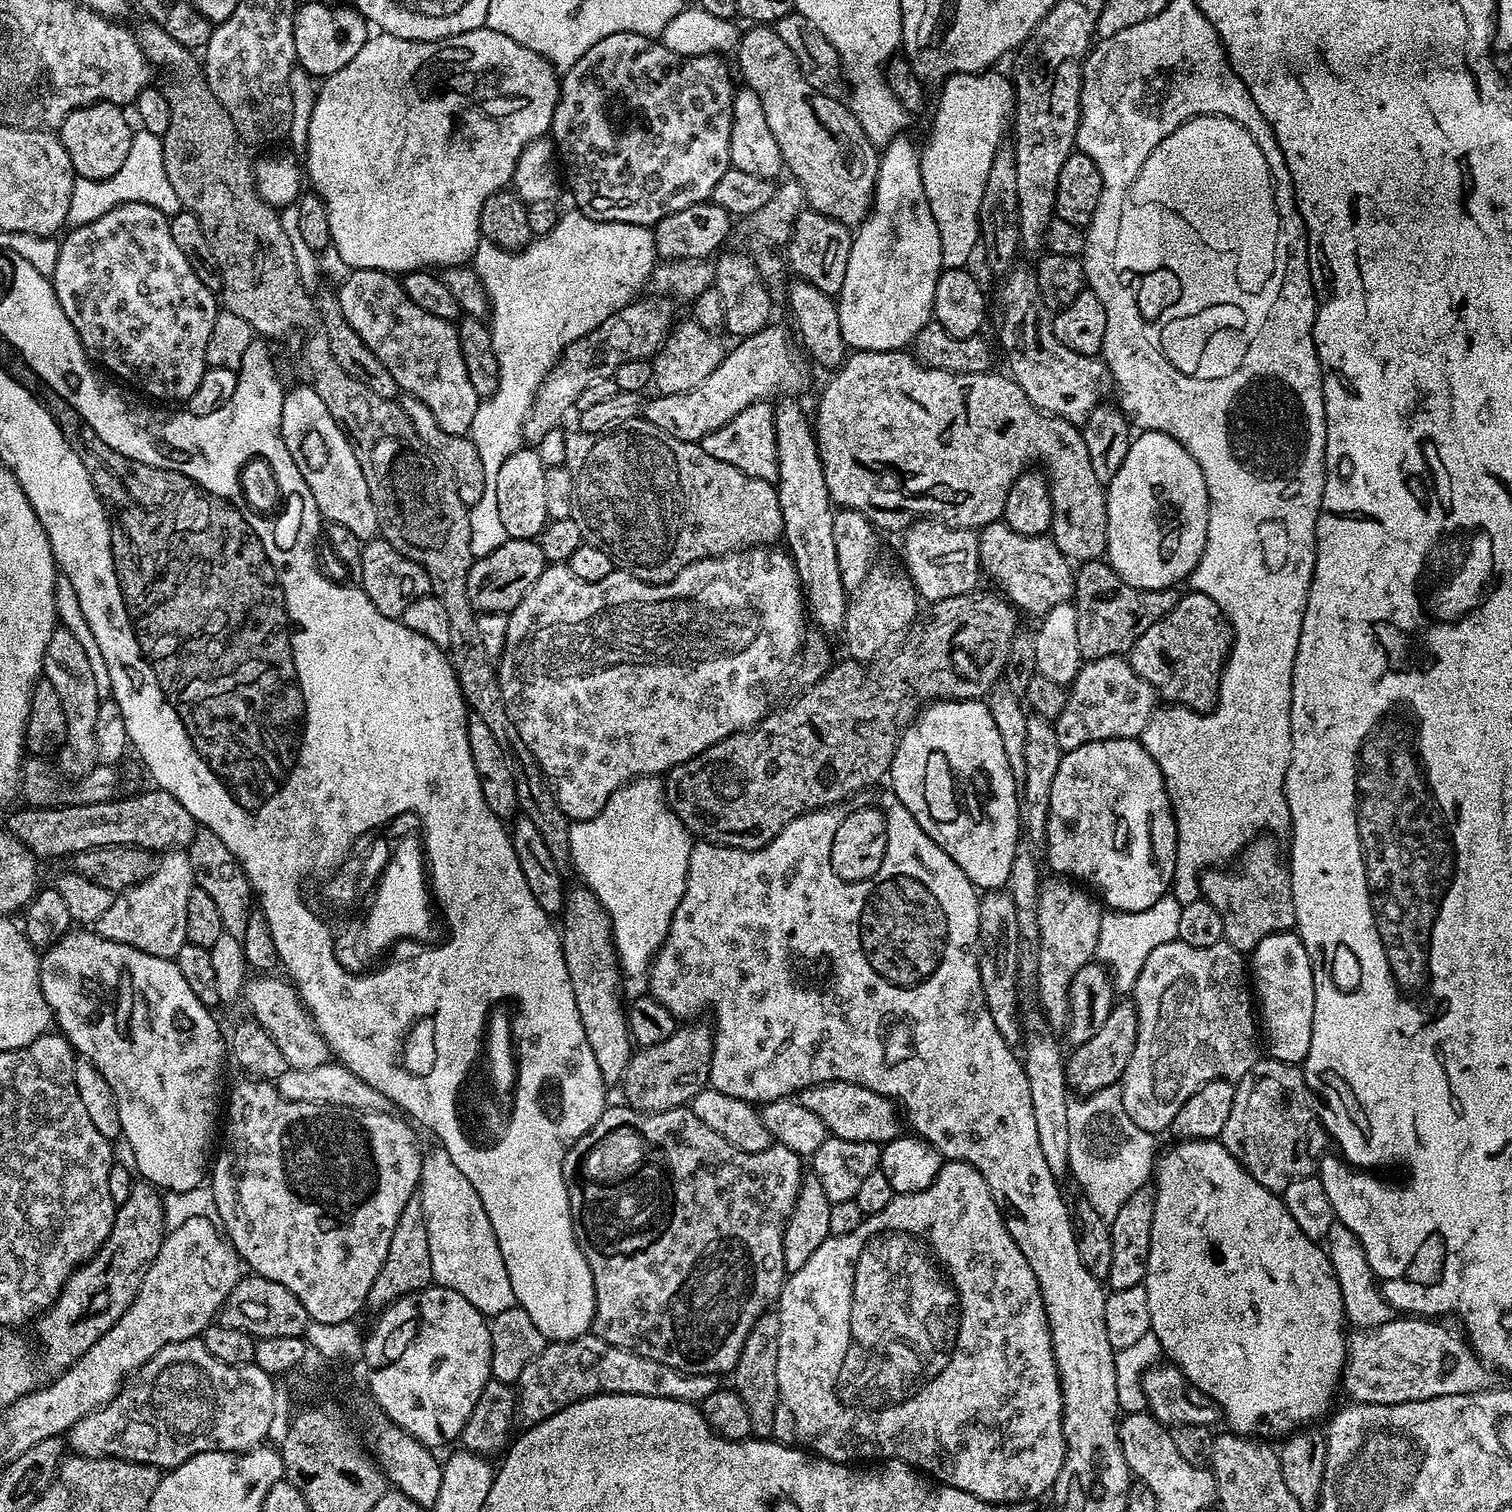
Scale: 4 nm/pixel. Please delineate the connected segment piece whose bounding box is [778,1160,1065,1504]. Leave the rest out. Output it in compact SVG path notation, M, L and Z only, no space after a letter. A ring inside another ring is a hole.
M949 1160L941 1163L938 1170L938 1178L926 1190L911 1192L910 1194L893 1195L890 1206L873 1216L866 1216L862 1226L853 1230L850 1234L841 1236L828 1236L814 1255L804 1263L802 1270L791 1273L785 1279L784 1287L780 1290L778 1301L780 1314L780 1333L778 1334L778 1400L787 1406L790 1414L794 1416L796 1435L809 1444L815 1455L826 1459L835 1460L837 1464L849 1462L868 1462L873 1456L876 1462L883 1460L903 1460L905 1464L921 1473L927 1474L933 1481L941 1484L949 1484L951 1488L966 1490L983 1500L989 1500L991 1504L1018 1504L1021 1502L1035 1501L1035 1496L1051 1493L1054 1482L1058 1478L1058 1470L1062 1470L1064 1461L1064 1427L1062 1426L1062 1394L1060 1393L1060 1375L1054 1362L1054 1350L1050 1338L1050 1326L1046 1318L1046 1310L1042 1302L1042 1294L1038 1290L1038 1278L1034 1278L1034 1270L1026 1262L1022 1250L1010 1238L1010 1230L1006 1230L1004 1216L1000 1208L994 1202L982 1174L974 1170L961 1160ZM890 1232L904 1232L908 1236L919 1238L930 1249L931 1255L942 1265L947 1279L956 1290L956 1299L960 1305L960 1333L956 1336L956 1348L948 1359L948 1365L940 1371L933 1380L929 1380L923 1388L916 1389L907 1400L901 1404L892 1404L889 1408L877 1408L865 1410L863 1408L850 1408L836 1397L836 1379L844 1365L844 1359L848 1353L848 1345L852 1339L850 1334L850 1302L852 1301L852 1287L854 1286L854 1270L858 1262L858 1256L866 1246L866 1242L873 1236Z

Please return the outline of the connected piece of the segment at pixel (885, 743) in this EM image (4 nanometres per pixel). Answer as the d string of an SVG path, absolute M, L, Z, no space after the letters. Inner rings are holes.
M977 590L969 592L967 596L955 596L954 598L935 601L929 607L932 609L925 616L923 613L908 629L903 637L903 640L905 639L904 645L881 668L872 668L876 666L865 667L861 661L851 658L844 658L841 664L839 662L833 663L828 671L819 680L811 683L793 704L788 704L785 708L778 709L777 712L775 710L769 711L755 728L730 734L719 740L714 746L710 746L700 756L674 766L663 777L664 797L670 810L674 810L674 814L688 827L688 831L693 837L707 840L709 844L721 844L727 848L753 852L759 848L765 848L794 817L812 812L816 808L843 805L845 803L843 800L850 799L855 792L860 792L863 788L878 783L883 776L885 779L889 775L900 736L905 728L919 716L921 708L938 700L978 700L987 697L988 693L1003 677L1007 666L1007 655L1010 653L1011 640L1015 638L1018 631L1018 625L1016 625L1018 612L1007 599L1001 598L999 595L996 596L991 596L990 593L983 592L983 590Z

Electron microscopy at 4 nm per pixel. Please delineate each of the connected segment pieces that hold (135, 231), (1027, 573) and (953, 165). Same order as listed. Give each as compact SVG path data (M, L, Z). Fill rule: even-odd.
M130 201L128 204L118 205L117 208L102 214L96 221L73 227L71 229L73 232L65 240L63 238L59 245L60 253L57 256L57 265L54 266L54 272L50 279L52 289L56 292L56 297L66 314L66 318L70 318L70 326L74 326L74 330L78 334L80 345L101 369L103 369L102 367L109 368L114 375L121 376L126 383L141 388L146 395L153 396L156 400L187 402L190 394L194 394L194 390L198 390L198 382L202 382L202 374L204 369L208 367L206 342L210 342L210 330L214 330L218 300L214 293L206 290L206 286L202 286L202 282L198 282L194 270L190 270L190 262L186 262L186 257L179 252L178 246L174 243L174 237L170 235L168 221L169 217L155 209L154 206Z
M1003 519L986 524L978 532L980 538L980 567L992 575L999 591L1021 613L1033 612L1042 618L1059 604L1069 603L1074 596L1074 568L1068 557L1058 550L1051 535L1027 536L1010 530Z
M1000 70L954 74L943 81L940 101L932 116L932 129L928 141L922 144L922 186L926 190L926 202L930 202L930 214L934 214L938 226L944 268L965 267L982 240L982 190L990 174L990 162L994 162L994 154L1005 139L1004 127L1007 124L1009 127L1014 112L1013 81L996 71Z

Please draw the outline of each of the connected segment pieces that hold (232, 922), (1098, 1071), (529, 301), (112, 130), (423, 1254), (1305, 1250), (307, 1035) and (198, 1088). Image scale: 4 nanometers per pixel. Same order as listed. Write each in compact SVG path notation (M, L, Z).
M201 827L194 834L194 838L186 851L190 858L195 887L206 890L206 894L210 894L210 898L218 909L218 915L222 917L224 931L230 933L234 938L242 940L243 935L246 934L247 920L254 911L254 893L242 866L234 858L234 854L230 854L230 846L226 842L222 842L222 838L218 834L214 834L212 829Z
M1124 998L1121 1000L1124 1000L1121 1004L1120 1001L1113 1003L1106 1022L1098 1030L1098 1034L1094 1034L1094 1038L1090 1038L1090 1042L1077 1044L1071 1049L1072 1053L1067 1053L1064 1073L1068 1079L1069 1089L1077 1097L1087 1098L1093 1096L1098 1090L1106 1090L1119 1085L1126 1070L1126 1062L1130 1062L1130 1054L1134 1054L1134 1042L1138 1036L1138 1014L1135 1003L1131 999Z
M571 210L572 212L564 212L560 217L560 221L556 223L556 229L549 236L542 236L533 239L528 247L520 252L507 252L505 248L500 248L496 244L481 242L476 248L474 257L474 269L484 283L488 302L490 305L490 327L492 329L492 341L494 342L494 354L498 354L498 366L500 367L500 378L498 380L498 390L494 395L481 399L478 410L474 414L474 422L470 438L474 442L474 446L478 446L478 454L482 458L482 467L486 470L486 490L482 490L482 498L478 498L478 502L474 502L468 509L468 517L470 518L470 550L473 557L485 556L486 554L494 554L494 550L498 550L498 546L502 546L510 537L506 534L506 526L502 526L502 518L498 518L498 470L502 470L502 462L506 462L506 458L510 458L510 454L514 454L524 444L524 419L530 410L530 406L534 402L537 390L540 389L541 382L547 378L549 372L555 368L561 356L567 351L568 347L578 338L582 338L586 334L590 334L590 330L594 330L602 322L606 322L606 318L614 316L618 310L622 310L633 300L641 295L640 292L645 291L646 285L652 279L652 270L658 263L656 255L656 237L651 227L643 224L615 224L614 222L602 222L601 220L591 220L588 216L583 216L579 210Z
M87 104L85 108L74 110L63 122L61 122L58 135L66 154L70 154L72 171L77 177L82 179L102 180L108 179L117 174L122 164L126 161L126 156L130 152L131 140L134 133L133 126L128 125L128 120L124 117L125 109L119 104Z
M413 1198L406 1202L398 1218L398 1226L394 1226L394 1234L390 1234L390 1250L386 1250L386 1262L382 1262L382 1270L378 1270L374 1286L370 1286L367 1311L379 1314L395 1300L403 1300L412 1292L421 1292L432 1283L430 1238L426 1238L426 1218L422 1214L422 1202L418 1198Z
M1185 1140L1176 1142L1168 1153L1161 1155L1154 1164L1154 1191L1156 1205L1152 1215L1152 1241L1148 1255L1148 1273L1144 1276L1144 1289L1150 1302L1152 1333L1158 1338L1161 1353L1180 1369L1194 1386L1213 1401L1233 1433L1251 1434L1256 1438L1268 1438L1271 1432L1291 1434L1316 1420L1328 1408L1332 1395L1338 1392L1346 1359L1346 1321L1344 1303L1338 1286L1338 1278L1328 1261L1327 1251L1317 1241L1306 1238L1302 1230L1290 1218L1283 1199L1277 1193L1266 1190L1215 1140Z
M260 974L256 977L245 984L242 1004L248 1007L247 1015L257 1020L266 1030L266 1034L274 1038L274 1046L282 1050L282 1058L286 1058L289 1068L314 1070L314 1066L329 1063L329 1046L324 1041L324 1035L317 1030L312 1021L312 1013L304 1007L304 1001L300 999L295 987L287 979L279 980L276 974Z
M69 930L57 944L53 944L39 957L40 982L42 994L49 1004L51 1019L55 1027L70 1041L73 1049L83 1059L88 1060L110 1082L110 1090L114 1090L114 1098L118 1102L118 1118L123 1139L128 1139L128 1148L136 1159L134 1168L140 1172L147 1183L163 1190L165 1193L194 1190L201 1187L206 1180L206 1169L218 1140L218 1125L222 1120L222 1092L220 1096L220 1071L226 1060L226 1036L220 1033L213 1013L190 990L186 978L182 978L182 970L178 970L175 959L167 960L154 954L146 954L142 950L134 950L134 946L126 946L122 942L110 942L110 938L102 938L94 930Z

